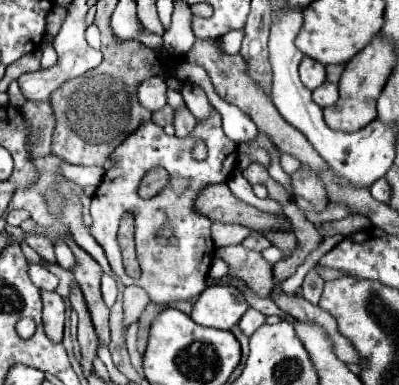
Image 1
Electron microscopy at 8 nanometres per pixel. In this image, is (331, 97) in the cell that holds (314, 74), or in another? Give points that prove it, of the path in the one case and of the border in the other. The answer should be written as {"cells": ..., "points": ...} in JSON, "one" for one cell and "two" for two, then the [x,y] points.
{"cells":"two","points":[[312,91],[320,87],[320,85],[322,85],[322,83],[325,83],[327,80]]}

